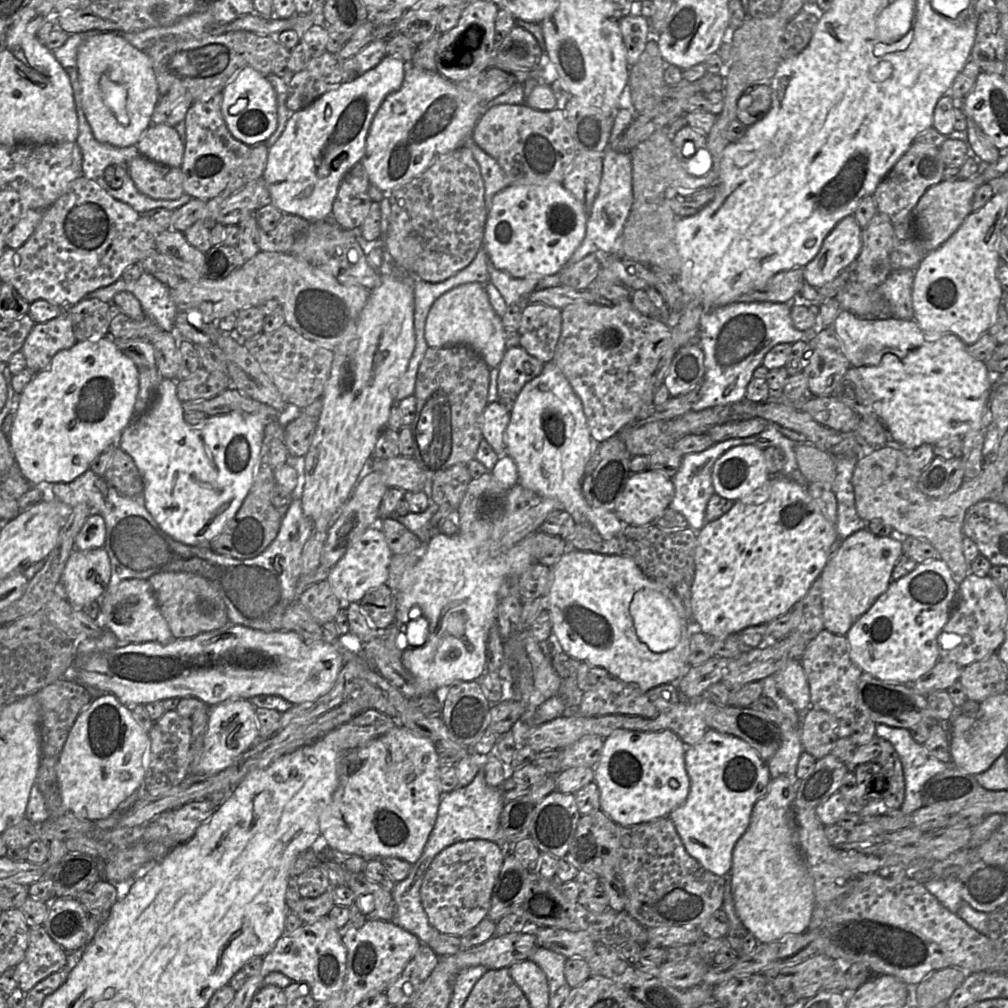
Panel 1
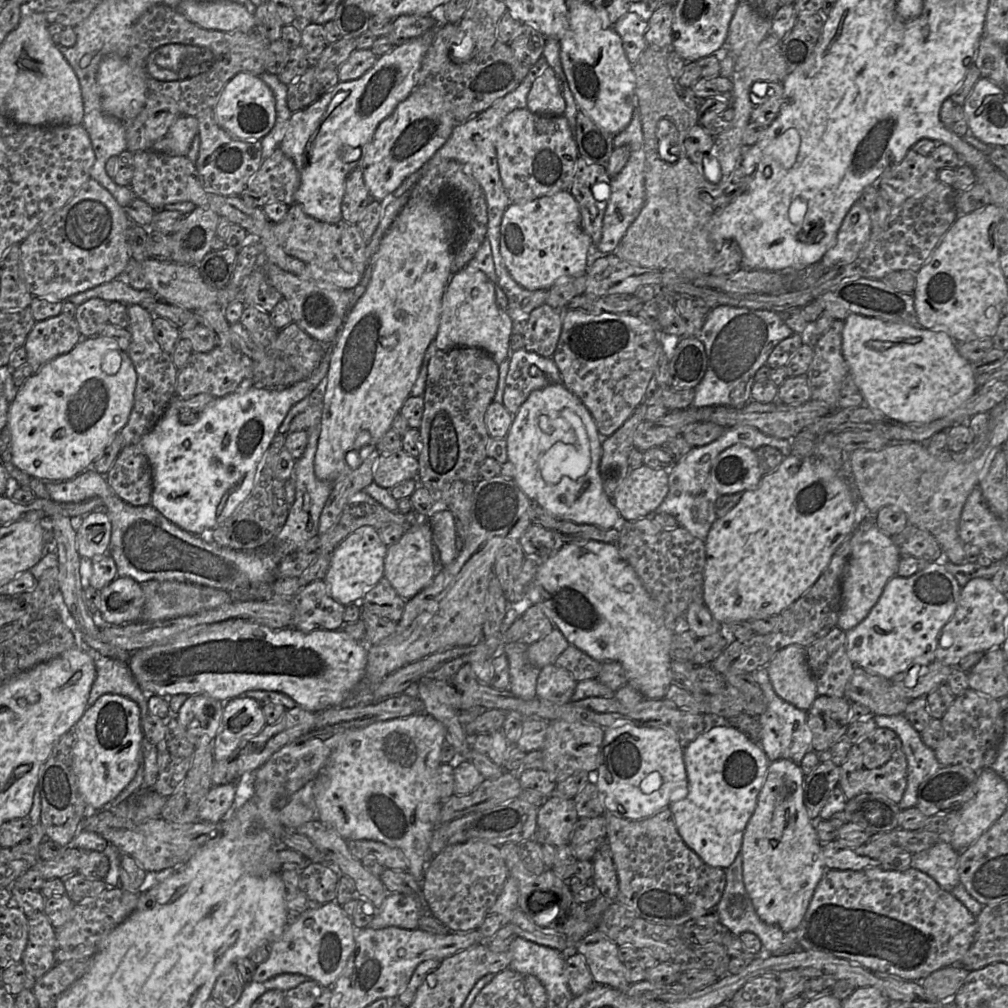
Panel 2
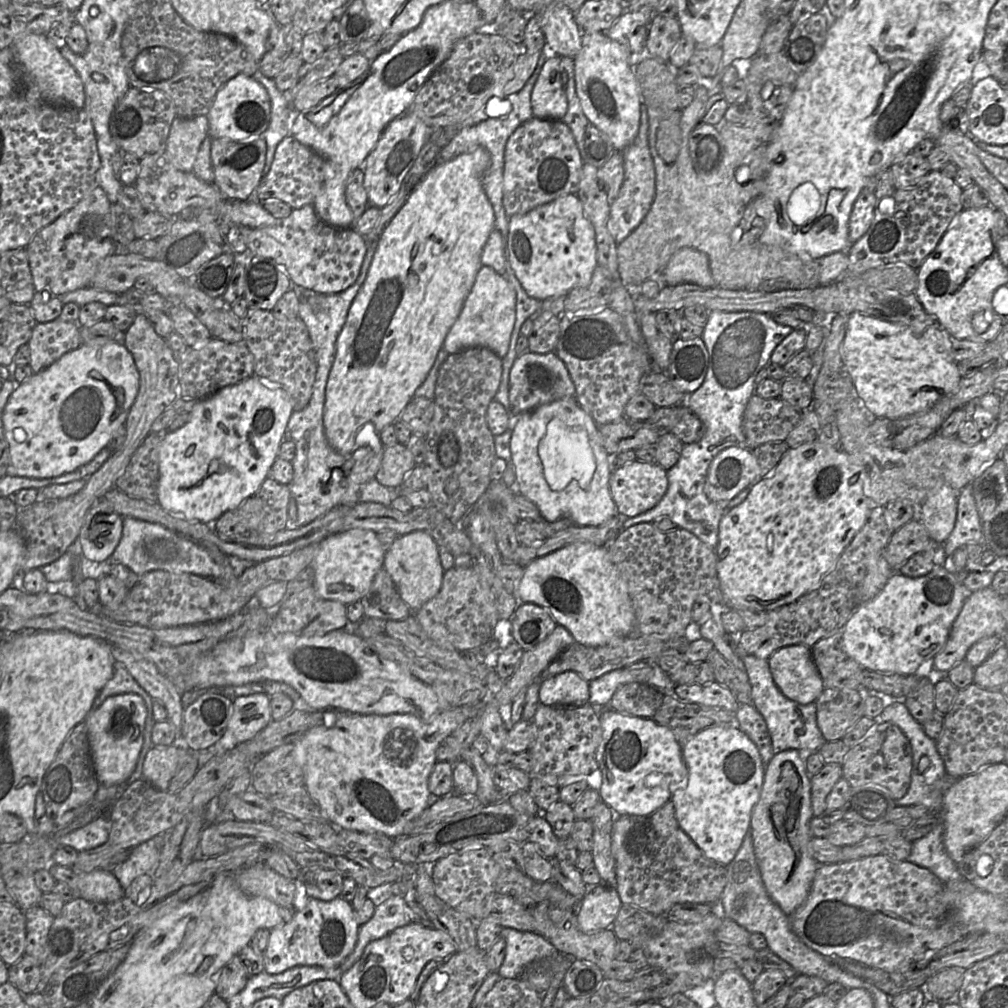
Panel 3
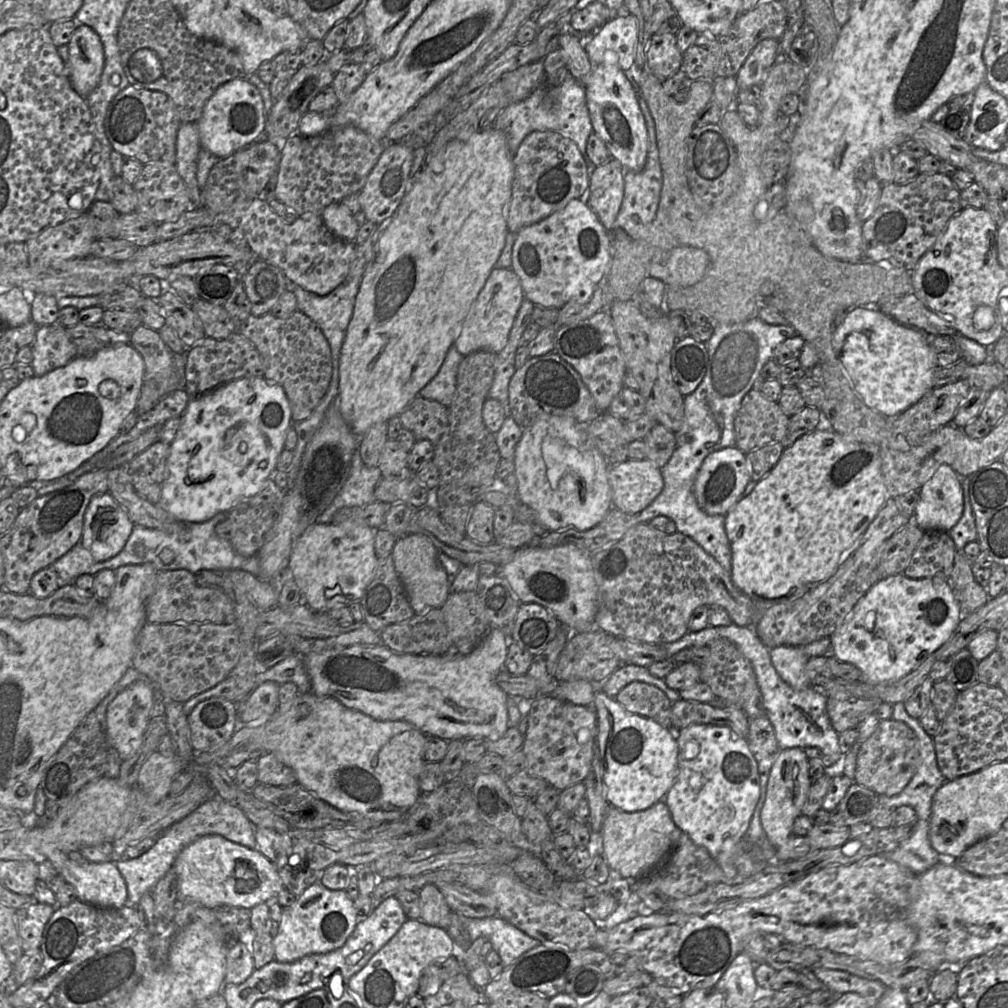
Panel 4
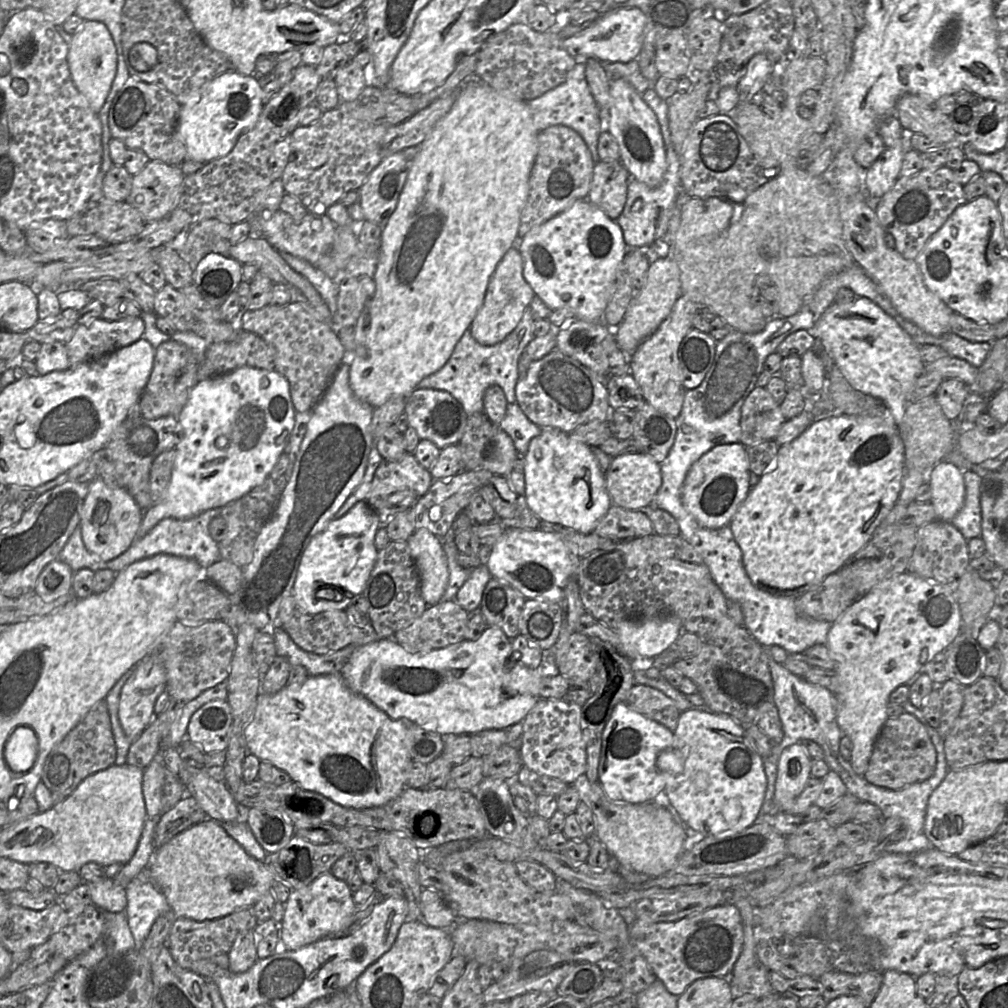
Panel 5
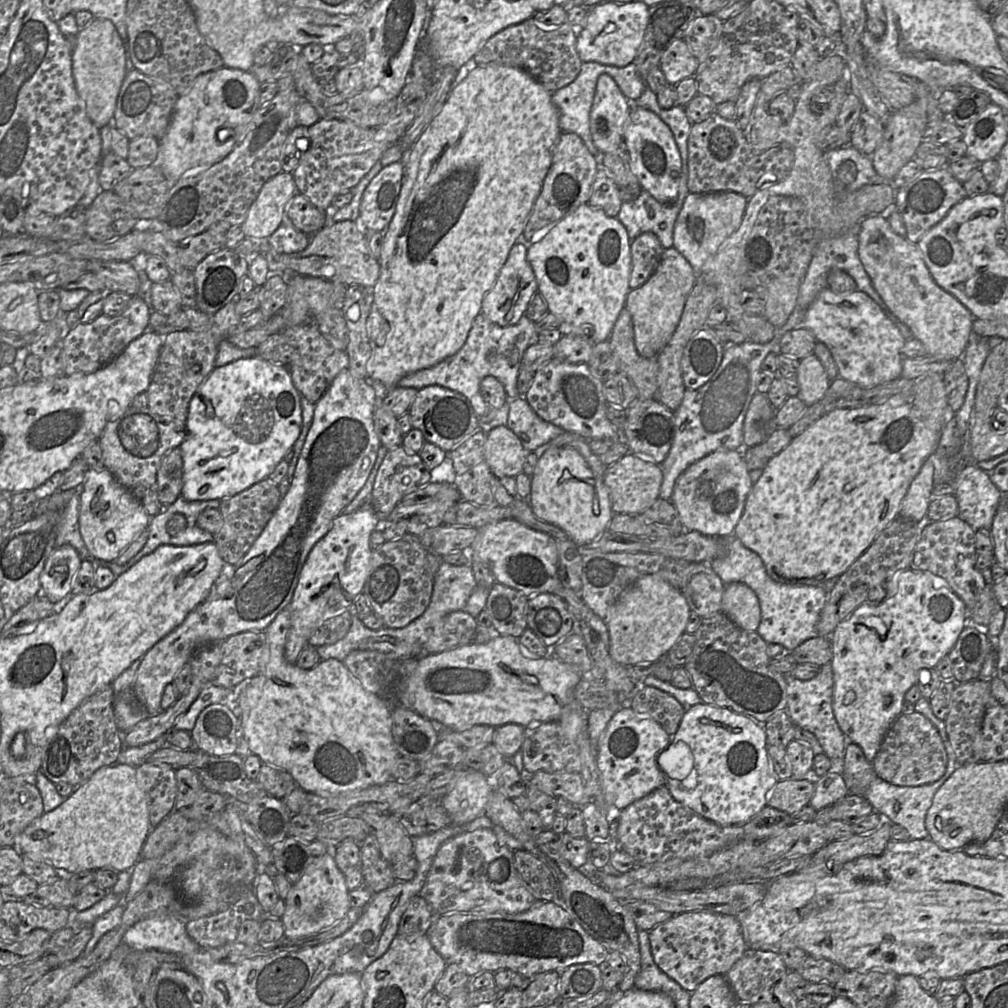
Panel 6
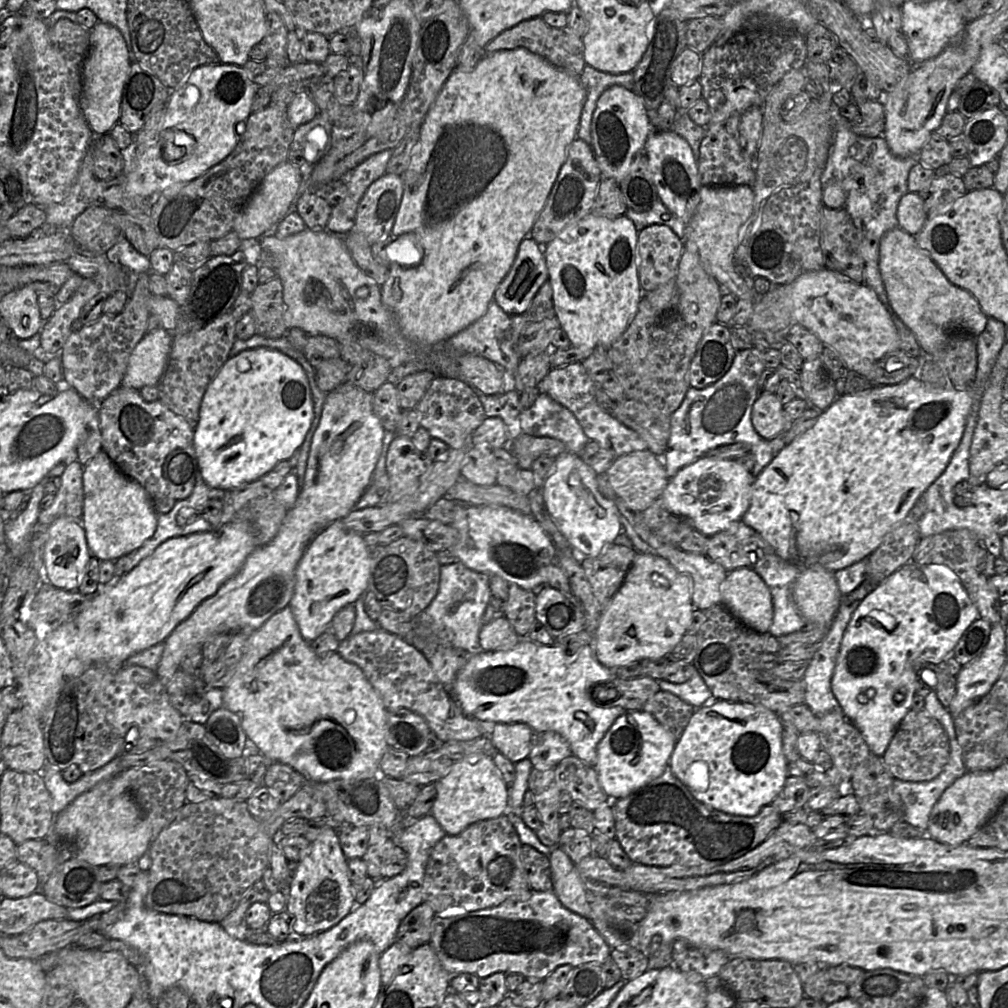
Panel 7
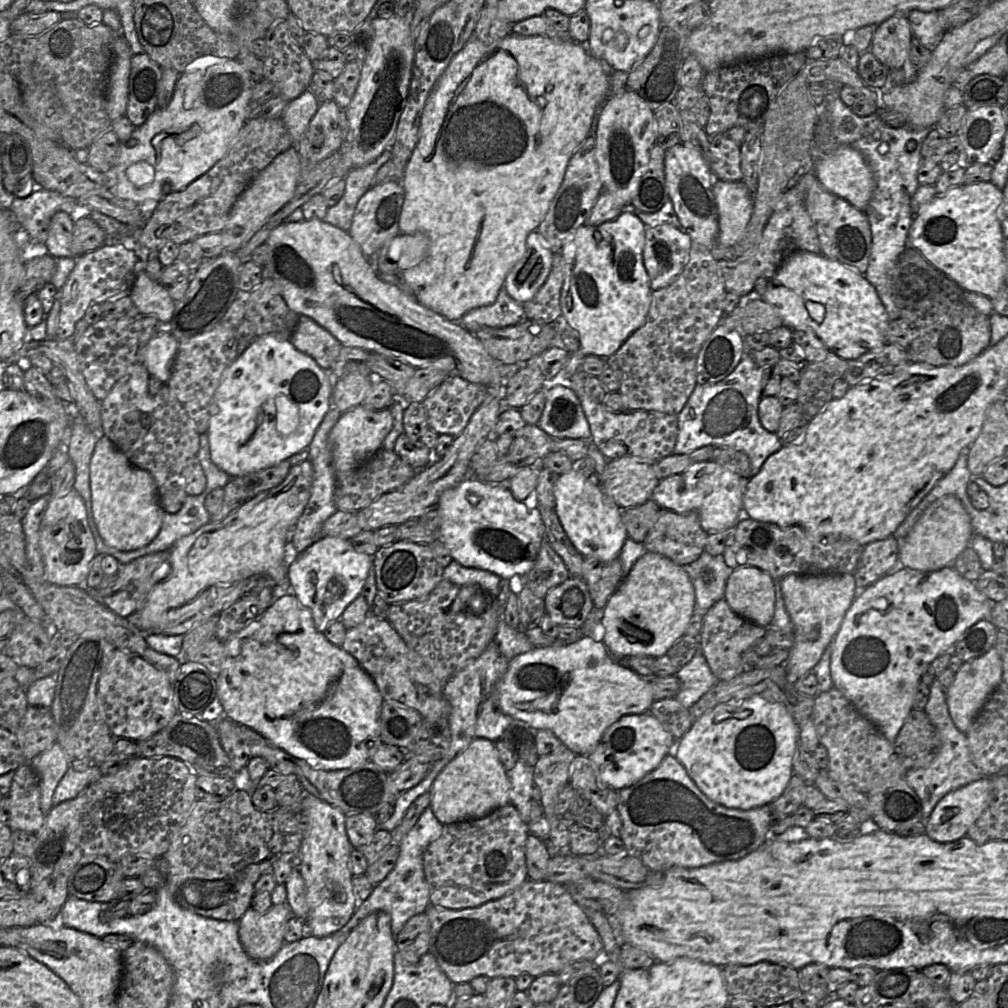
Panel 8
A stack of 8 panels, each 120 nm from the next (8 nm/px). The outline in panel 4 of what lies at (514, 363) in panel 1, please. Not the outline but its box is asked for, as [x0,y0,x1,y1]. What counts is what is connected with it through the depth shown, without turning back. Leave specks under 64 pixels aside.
[509,352,601,427]

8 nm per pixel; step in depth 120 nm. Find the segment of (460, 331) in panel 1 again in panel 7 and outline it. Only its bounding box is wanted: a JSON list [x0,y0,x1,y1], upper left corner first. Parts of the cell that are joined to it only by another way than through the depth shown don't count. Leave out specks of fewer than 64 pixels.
[493,232,548,314]

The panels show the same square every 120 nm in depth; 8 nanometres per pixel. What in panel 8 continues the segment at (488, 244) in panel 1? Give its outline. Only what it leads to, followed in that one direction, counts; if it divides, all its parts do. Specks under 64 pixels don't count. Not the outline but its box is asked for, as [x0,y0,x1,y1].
[560,210,652,378]

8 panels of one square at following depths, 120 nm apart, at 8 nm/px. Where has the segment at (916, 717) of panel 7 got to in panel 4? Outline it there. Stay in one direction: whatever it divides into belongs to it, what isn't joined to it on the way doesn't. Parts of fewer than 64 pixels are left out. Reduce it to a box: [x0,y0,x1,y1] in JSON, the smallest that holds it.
[853,720,919,796]

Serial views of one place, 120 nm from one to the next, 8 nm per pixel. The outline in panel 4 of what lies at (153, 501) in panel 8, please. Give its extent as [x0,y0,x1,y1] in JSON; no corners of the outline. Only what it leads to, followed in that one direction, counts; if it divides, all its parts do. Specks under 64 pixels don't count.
[80,492,134,562]

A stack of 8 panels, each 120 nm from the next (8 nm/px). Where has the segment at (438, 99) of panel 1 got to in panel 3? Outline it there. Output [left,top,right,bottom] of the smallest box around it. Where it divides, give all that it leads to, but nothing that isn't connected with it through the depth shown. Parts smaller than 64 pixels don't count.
[363,112,431,208]

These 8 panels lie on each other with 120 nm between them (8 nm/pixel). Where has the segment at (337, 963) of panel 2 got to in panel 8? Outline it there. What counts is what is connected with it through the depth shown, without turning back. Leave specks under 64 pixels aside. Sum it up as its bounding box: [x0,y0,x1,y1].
[299,790,358,937]

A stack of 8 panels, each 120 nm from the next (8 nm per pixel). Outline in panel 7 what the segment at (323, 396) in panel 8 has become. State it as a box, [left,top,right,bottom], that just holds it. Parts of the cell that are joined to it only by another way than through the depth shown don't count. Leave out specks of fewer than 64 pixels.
[193,347,314,491]

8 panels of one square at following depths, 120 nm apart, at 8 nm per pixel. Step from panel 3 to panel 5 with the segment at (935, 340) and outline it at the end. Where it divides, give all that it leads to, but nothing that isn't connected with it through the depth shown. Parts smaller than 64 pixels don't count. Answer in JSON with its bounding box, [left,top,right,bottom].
[807,297,924,427]

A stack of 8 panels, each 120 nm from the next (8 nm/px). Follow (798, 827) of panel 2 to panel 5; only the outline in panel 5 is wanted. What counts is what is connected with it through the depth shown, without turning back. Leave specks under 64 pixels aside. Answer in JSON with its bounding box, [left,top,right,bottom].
[773,743,811,811]

